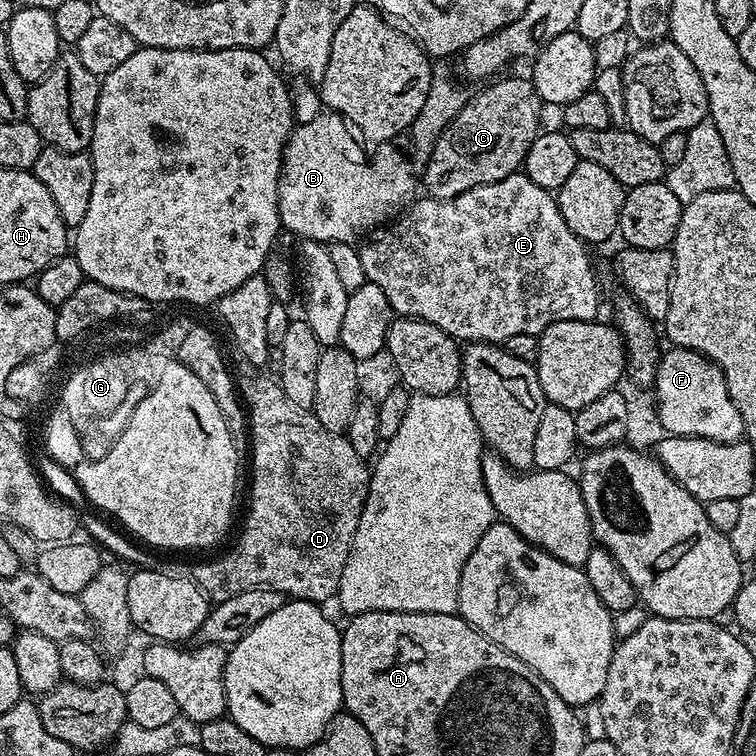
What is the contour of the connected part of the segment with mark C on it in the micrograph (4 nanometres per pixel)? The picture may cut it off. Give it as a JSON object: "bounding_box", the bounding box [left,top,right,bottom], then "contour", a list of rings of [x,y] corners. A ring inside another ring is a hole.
{"bounding_box":[422,76,542,200],"contour":[[[508,76],[505,80],[497,79],[495,82],[497,84],[492,84],[489,88],[484,88],[480,93],[473,95],[469,99],[468,103],[464,105],[461,112],[453,118],[453,120],[440,131],[440,137],[436,139],[436,144],[432,148],[431,154],[426,158],[426,163],[428,164],[424,168],[424,178],[422,174],[422,184],[428,187],[427,195],[433,200],[449,200],[454,198],[458,194],[462,194],[466,190],[470,190],[474,186],[479,184],[489,184],[490,182],[498,182],[502,178],[506,178],[512,172],[517,171],[524,163],[524,154],[527,152],[528,147],[532,145],[532,140],[541,131],[542,125],[540,125],[540,108],[542,109],[542,101],[540,96],[536,92],[535,86],[532,85],[531,79],[525,78],[524,80],[520,76]]]}

